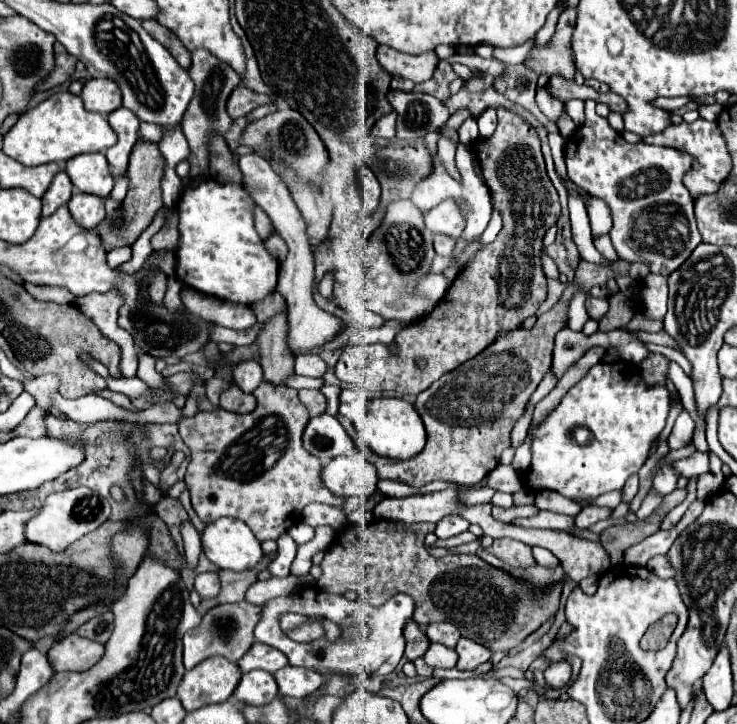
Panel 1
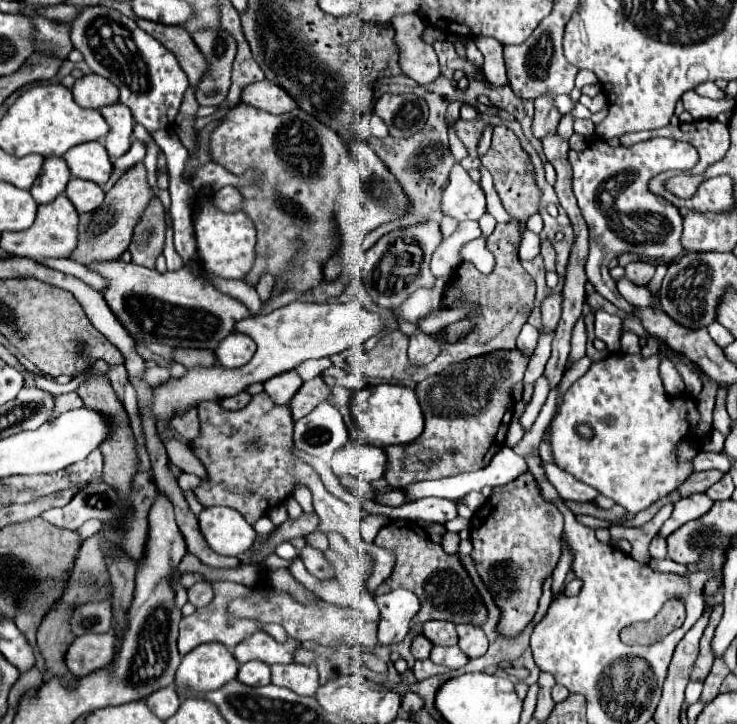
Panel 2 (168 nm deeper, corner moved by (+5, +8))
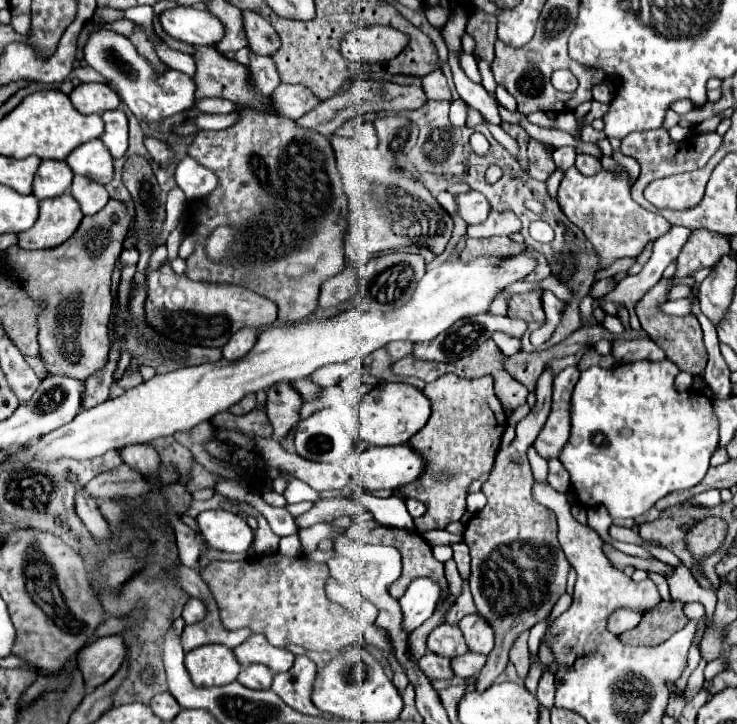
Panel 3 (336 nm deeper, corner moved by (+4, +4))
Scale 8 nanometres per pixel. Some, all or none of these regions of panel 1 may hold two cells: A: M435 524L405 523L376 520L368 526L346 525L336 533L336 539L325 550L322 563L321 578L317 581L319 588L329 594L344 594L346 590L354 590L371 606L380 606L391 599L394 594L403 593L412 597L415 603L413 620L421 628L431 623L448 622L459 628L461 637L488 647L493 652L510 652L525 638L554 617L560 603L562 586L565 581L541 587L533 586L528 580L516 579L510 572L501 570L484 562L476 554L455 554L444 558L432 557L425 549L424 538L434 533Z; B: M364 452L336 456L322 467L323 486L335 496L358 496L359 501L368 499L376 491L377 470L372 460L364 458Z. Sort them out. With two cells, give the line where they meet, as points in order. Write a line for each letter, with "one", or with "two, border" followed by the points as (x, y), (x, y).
A: one
B: one

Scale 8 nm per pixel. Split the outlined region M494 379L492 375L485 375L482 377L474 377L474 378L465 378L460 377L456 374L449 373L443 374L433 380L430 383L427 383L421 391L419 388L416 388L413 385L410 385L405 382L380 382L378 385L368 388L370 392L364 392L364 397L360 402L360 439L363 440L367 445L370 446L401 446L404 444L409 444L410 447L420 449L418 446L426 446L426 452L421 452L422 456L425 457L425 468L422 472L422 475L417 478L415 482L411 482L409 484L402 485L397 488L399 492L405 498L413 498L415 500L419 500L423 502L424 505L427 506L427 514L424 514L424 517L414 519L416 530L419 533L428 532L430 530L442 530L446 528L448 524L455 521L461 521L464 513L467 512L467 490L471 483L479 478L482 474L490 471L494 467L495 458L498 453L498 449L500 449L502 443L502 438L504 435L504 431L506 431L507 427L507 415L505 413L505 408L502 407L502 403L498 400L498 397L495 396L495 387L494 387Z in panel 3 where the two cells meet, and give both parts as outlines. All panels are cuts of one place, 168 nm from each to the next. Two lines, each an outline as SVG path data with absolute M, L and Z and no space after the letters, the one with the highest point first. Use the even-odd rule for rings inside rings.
M449 373L427 383L421 391L430 401L431 416L407 443L416 449L426 446L426 452L421 452L425 468L415 482L397 488L405 498L419 500L427 506L427 514L414 519L417 532L442 530L451 522L461 521L467 512L469 486L493 469L508 417L495 396L494 385L492 375L465 378Z
M380 382L360 402L360 439L370 446L401 446L427 424L431 404L419 388L405 382Z

